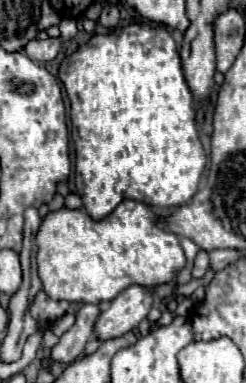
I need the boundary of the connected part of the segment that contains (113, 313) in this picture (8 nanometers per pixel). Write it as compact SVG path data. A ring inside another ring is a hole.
M130 286L122 290L98 316L94 326L94 336L102 342L120 338L134 330L148 314L152 306L152 290L142 286Z

